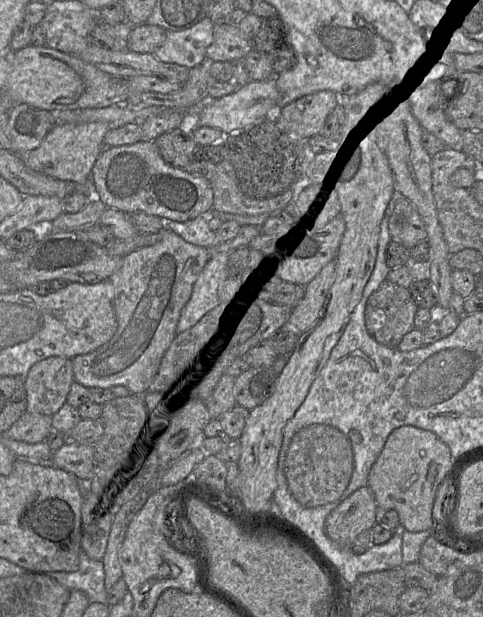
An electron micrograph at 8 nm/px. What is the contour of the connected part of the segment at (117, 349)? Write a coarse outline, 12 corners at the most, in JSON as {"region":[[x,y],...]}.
{"region":[[169,229],[110,277],[117,330],[71,359],[86,388],[145,394],[213,253]]}

